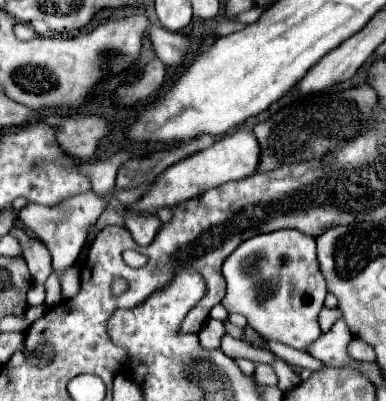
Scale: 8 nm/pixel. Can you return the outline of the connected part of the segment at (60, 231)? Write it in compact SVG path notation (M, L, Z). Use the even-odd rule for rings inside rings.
M85 192L81 196L65 200L65 204L57 204L57 208L45 208L45 206L39 206L39 204L27 204L25 208L19 210L19 220L25 224L25 228L31 230L33 236L39 238L47 246L47 250L51 252L53 272L45 282L47 302L49 304L55 304L61 298L61 274L77 262L77 258L79 258L79 254L81 254L81 250L83 250L83 246L87 242L89 228L97 222L97 218L103 212L105 204L107 202L103 198L99 198L95 192Z

